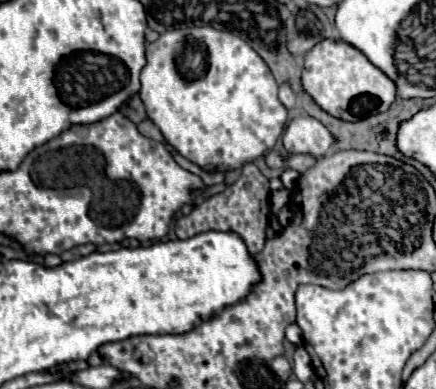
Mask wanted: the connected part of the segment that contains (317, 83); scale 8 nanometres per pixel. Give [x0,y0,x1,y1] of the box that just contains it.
[302,40,396,122]

